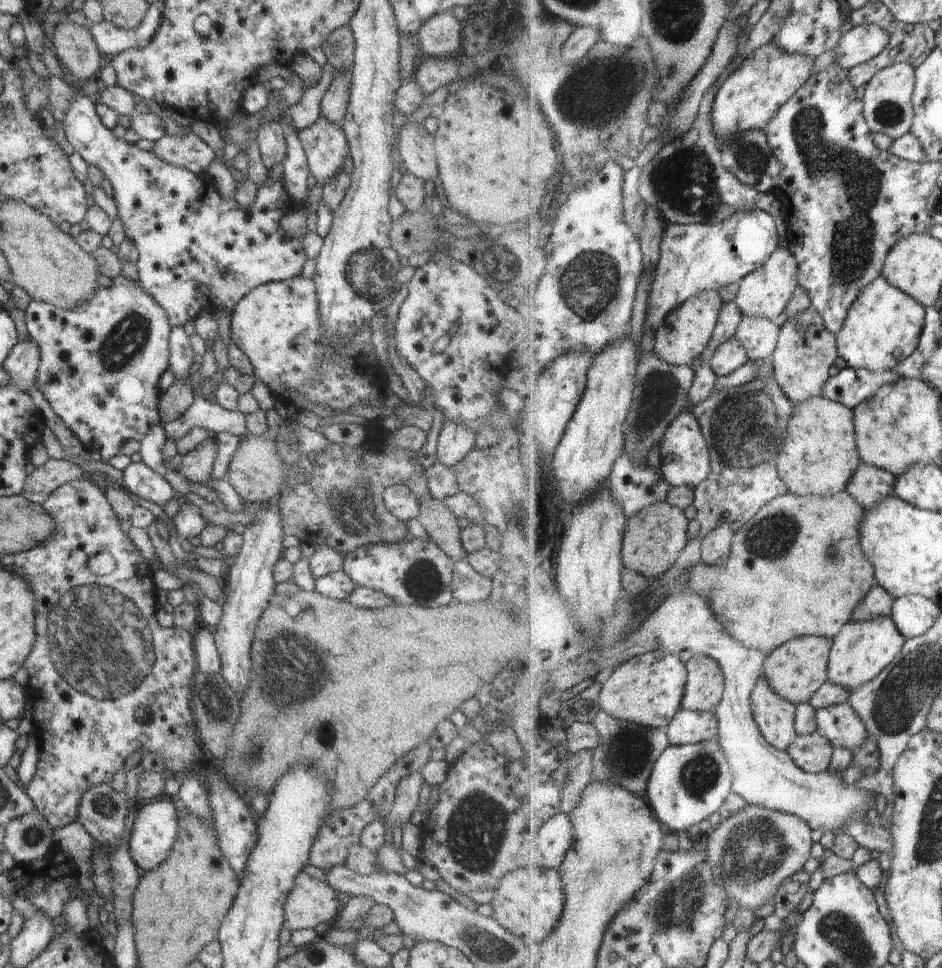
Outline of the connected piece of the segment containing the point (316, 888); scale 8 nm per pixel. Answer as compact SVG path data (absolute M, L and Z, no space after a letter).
M302 872L284 900L283 928L290 932L314 929L320 923L332 925L341 909L343 897L326 882Z

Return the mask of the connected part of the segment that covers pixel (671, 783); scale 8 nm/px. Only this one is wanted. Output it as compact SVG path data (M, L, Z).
M716 738L712 742L671 745L656 762L645 795L652 807L656 808L656 816L660 816L660 820L671 831L678 833L682 830L690 830L691 826L702 824L704 820L709 820L712 814L719 812L720 808L724 806L724 802L735 792L734 783L731 761L728 760L727 753L722 749L720 738Z

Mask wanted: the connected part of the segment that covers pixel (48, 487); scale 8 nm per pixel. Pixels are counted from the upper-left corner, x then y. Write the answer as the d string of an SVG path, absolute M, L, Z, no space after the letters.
M50 459L44 466L36 468L30 476L27 476L24 497L40 504L60 486L85 476L88 475L73 462Z

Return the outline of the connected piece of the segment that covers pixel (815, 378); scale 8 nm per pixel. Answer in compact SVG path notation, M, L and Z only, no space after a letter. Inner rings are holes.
M812 307L802 312L802 316L794 316L782 327L778 348L773 358L775 376L780 386L792 398L792 402L798 406L816 396L824 397L822 392L828 386L828 380L832 378L830 370L840 356L838 337L828 330L822 314Z

